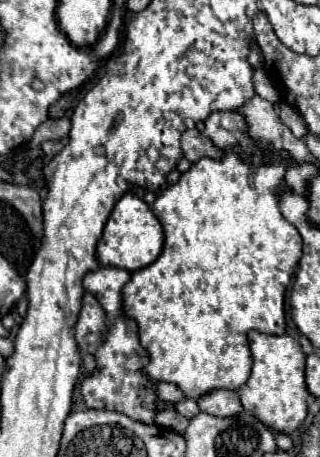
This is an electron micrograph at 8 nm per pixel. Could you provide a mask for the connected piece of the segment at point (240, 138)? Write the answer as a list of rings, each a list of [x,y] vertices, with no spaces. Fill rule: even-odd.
[[[215,111],[211,113],[211,117],[205,121],[205,137],[209,137],[217,147],[225,149],[227,157],[221,159],[221,161],[215,161],[215,159],[209,159],[209,157],[203,157],[199,159],[197,163],[193,163],[193,167],[189,171],[185,171],[181,175],[181,179],[167,187],[163,192],[157,196],[155,203],[153,203],[153,213],[155,217],[161,221],[163,225],[163,233],[165,233],[165,249],[161,251],[161,255],[147,267],[135,271],[131,275],[131,281],[123,287],[123,315],[137,321],[139,325],[139,343],[143,345],[143,349],[147,349],[149,353],[149,365],[143,369],[145,375],[149,375],[151,381],[167,381],[167,383],[173,383],[181,389],[181,393],[185,397],[191,397],[191,399],[199,399],[211,391],[217,391],[217,389],[229,389],[229,391],[237,391],[249,377],[251,373],[251,351],[249,351],[249,345],[247,345],[247,333],[251,329],[257,329],[261,333],[273,333],[273,335],[283,335],[286,330],[285,324],[285,291],[287,285],[291,283],[291,277],[295,273],[295,267],[301,259],[301,237],[299,237],[299,231],[281,215],[279,211],[279,201],[275,199],[277,195],[277,187],[285,187],[285,181],[283,181],[283,175],[289,167],[289,159],[287,159],[287,153],[281,153],[283,161],[285,163],[273,163],[273,165],[261,165],[261,167],[255,167],[255,165],[249,165],[245,161],[239,159],[235,147],[239,145],[245,153],[255,153],[255,143],[251,141],[251,137],[247,137],[247,131],[245,131],[245,121],[243,117],[237,113],[237,111]]]

